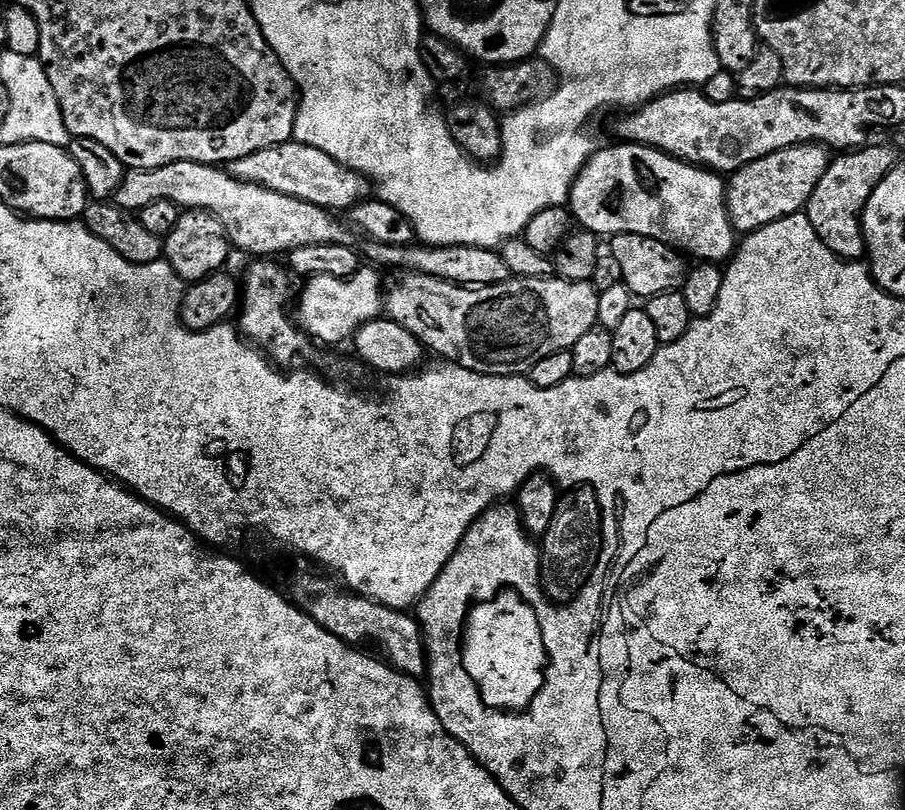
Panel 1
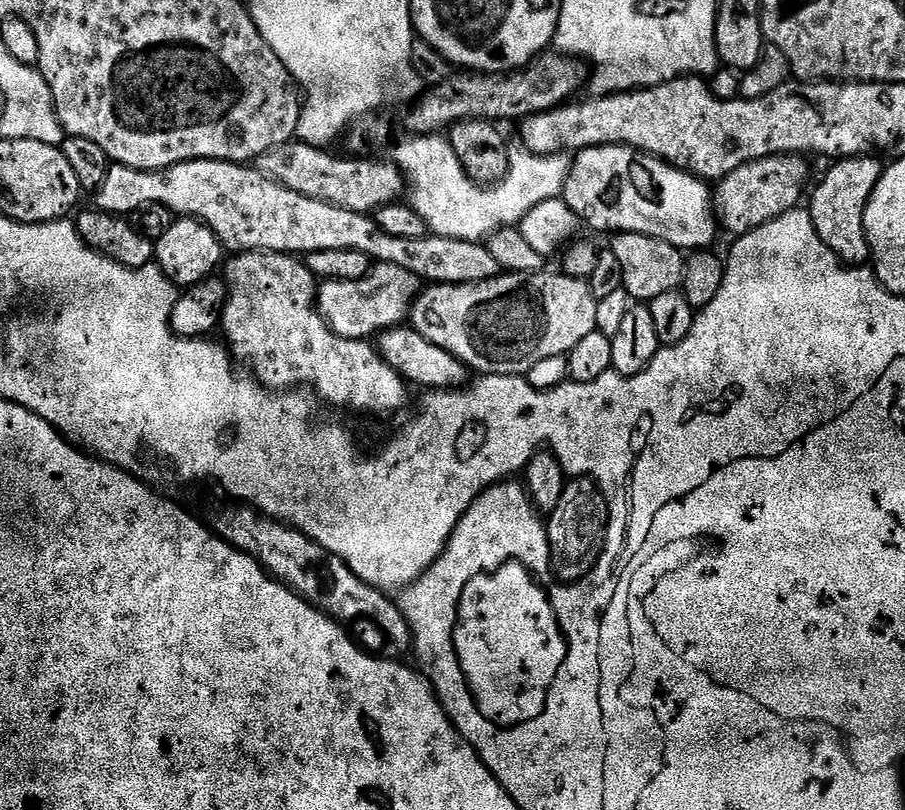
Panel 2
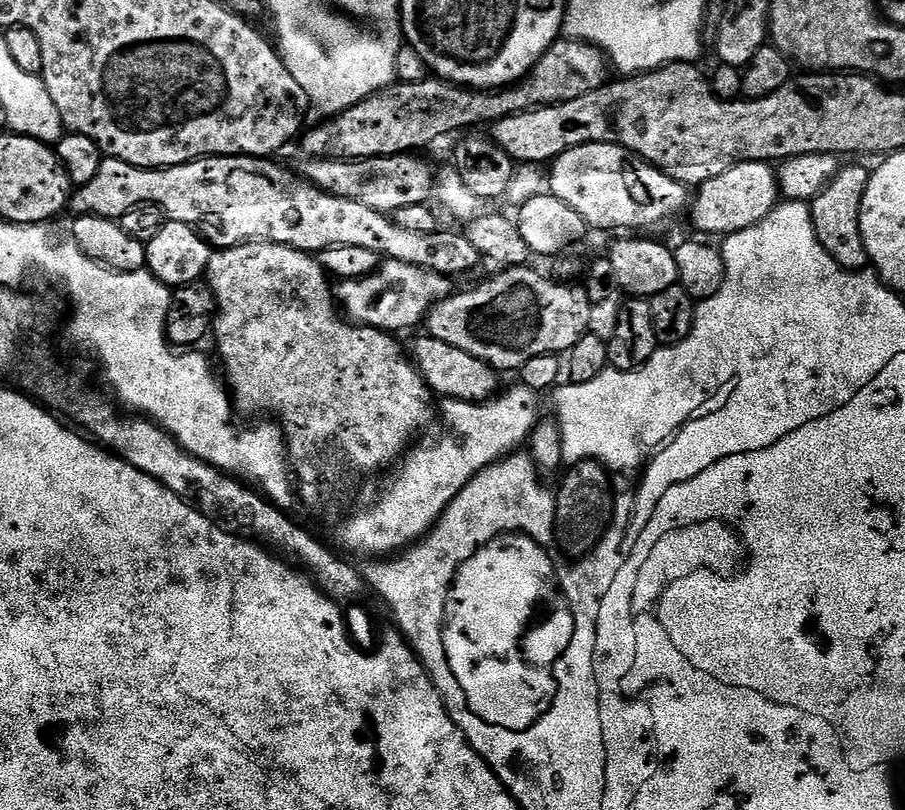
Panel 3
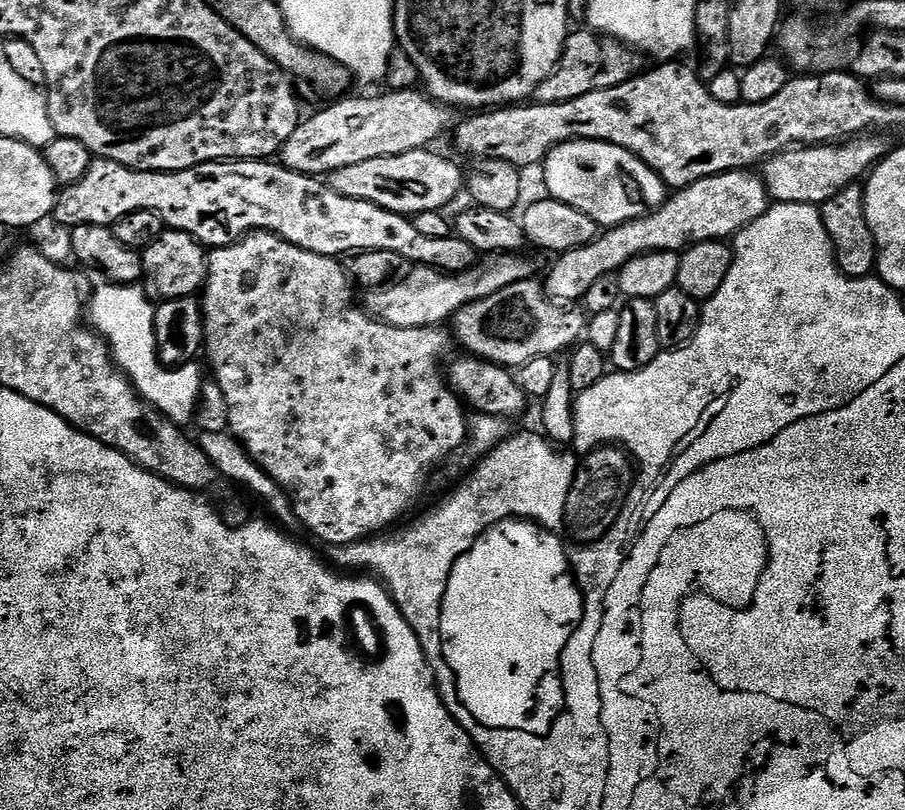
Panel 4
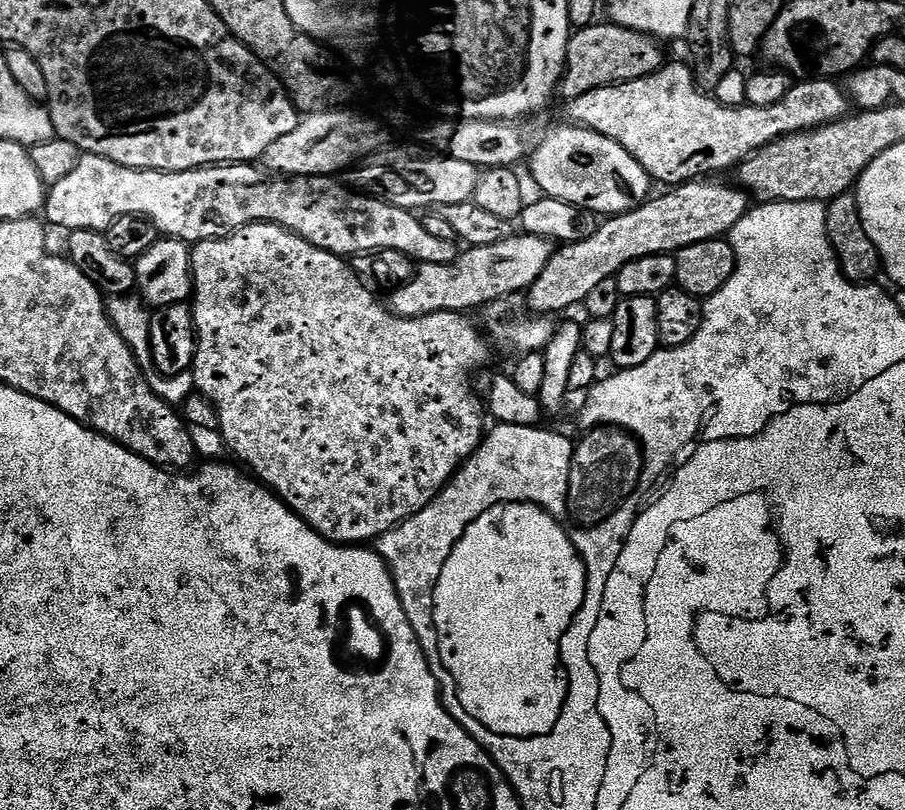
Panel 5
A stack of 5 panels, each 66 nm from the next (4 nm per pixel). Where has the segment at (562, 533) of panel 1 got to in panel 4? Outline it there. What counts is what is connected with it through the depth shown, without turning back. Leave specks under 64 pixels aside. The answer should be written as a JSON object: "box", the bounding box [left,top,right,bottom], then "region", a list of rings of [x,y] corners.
{"box":[563,446,634,542],"region":[[[601,446],[593,448],[591,452],[583,457],[580,468],[575,469],[572,478],[572,488],[568,491],[568,497],[564,503],[563,527],[568,527],[568,532],[576,542],[599,541],[614,526],[614,522],[620,516],[620,510],[629,492],[632,491],[634,483],[634,464],[629,453],[620,446]]]}

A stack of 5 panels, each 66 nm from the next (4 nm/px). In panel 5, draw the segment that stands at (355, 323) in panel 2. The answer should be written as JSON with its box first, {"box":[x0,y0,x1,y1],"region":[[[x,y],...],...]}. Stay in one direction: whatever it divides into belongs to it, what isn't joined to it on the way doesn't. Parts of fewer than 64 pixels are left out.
{"box":[390,235,554,316],"region":[[[509,235],[490,246],[465,247],[457,255],[456,260],[449,264],[420,264],[416,273],[401,288],[397,288],[391,293],[390,307],[392,311],[400,316],[425,316],[435,312],[463,312],[468,314],[471,313],[471,308],[483,309],[484,305],[491,300],[523,293],[532,287],[537,274],[548,264],[554,251],[554,244],[553,241],[540,236],[519,235]]]}

